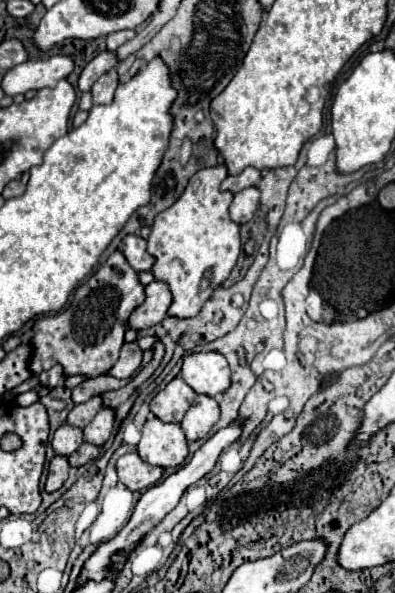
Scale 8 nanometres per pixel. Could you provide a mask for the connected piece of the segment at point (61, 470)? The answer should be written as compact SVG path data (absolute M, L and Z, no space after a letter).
M54 457L48 465L48 479L46 479L44 491L52 493L52 491L60 489L68 477L68 469L70 469L70 465L68 465L66 457Z

